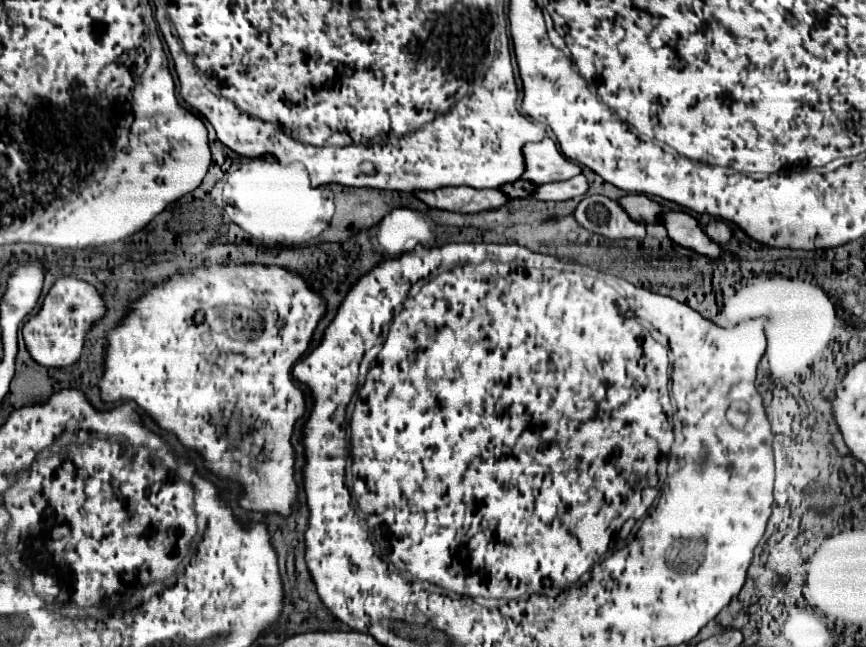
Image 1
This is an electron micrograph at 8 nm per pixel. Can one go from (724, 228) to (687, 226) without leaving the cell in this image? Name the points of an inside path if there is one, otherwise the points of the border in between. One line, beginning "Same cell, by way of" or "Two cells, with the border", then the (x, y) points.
Two cells, with the border (703, 225), (704, 233), (706, 233), (706, 235), (712, 241), (715, 241), (716, 243), (719, 243), (721, 244), (721, 246), (723, 246)

